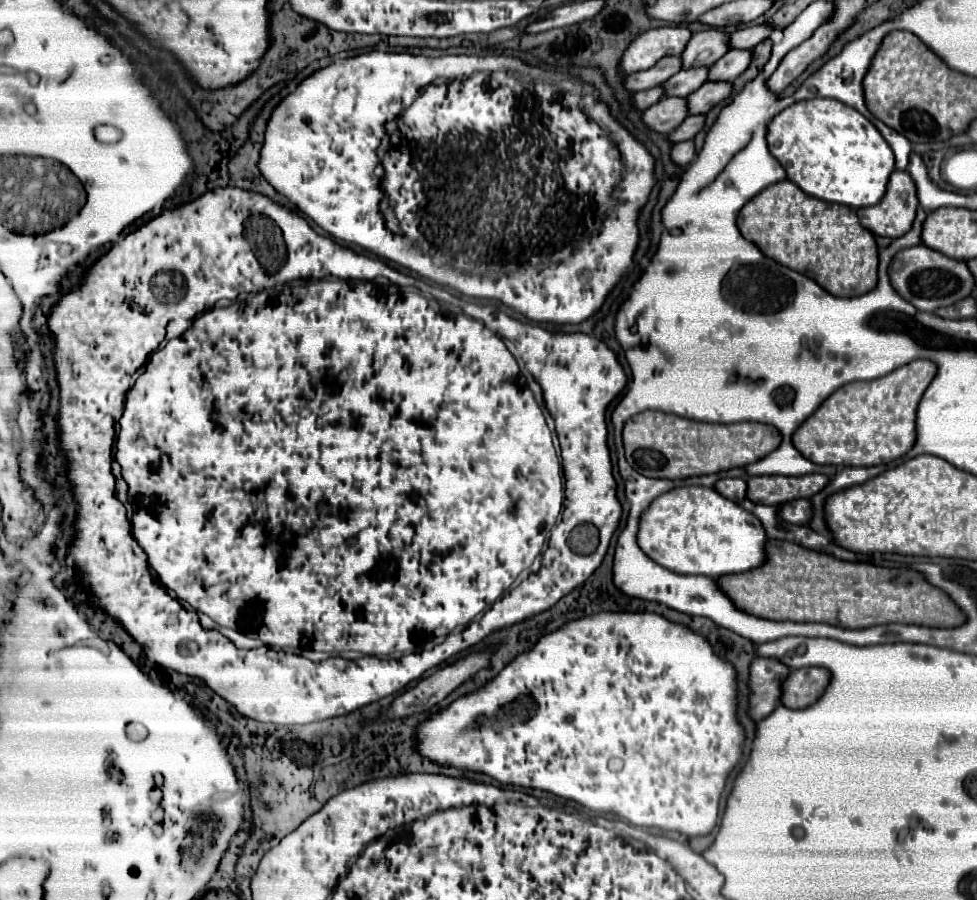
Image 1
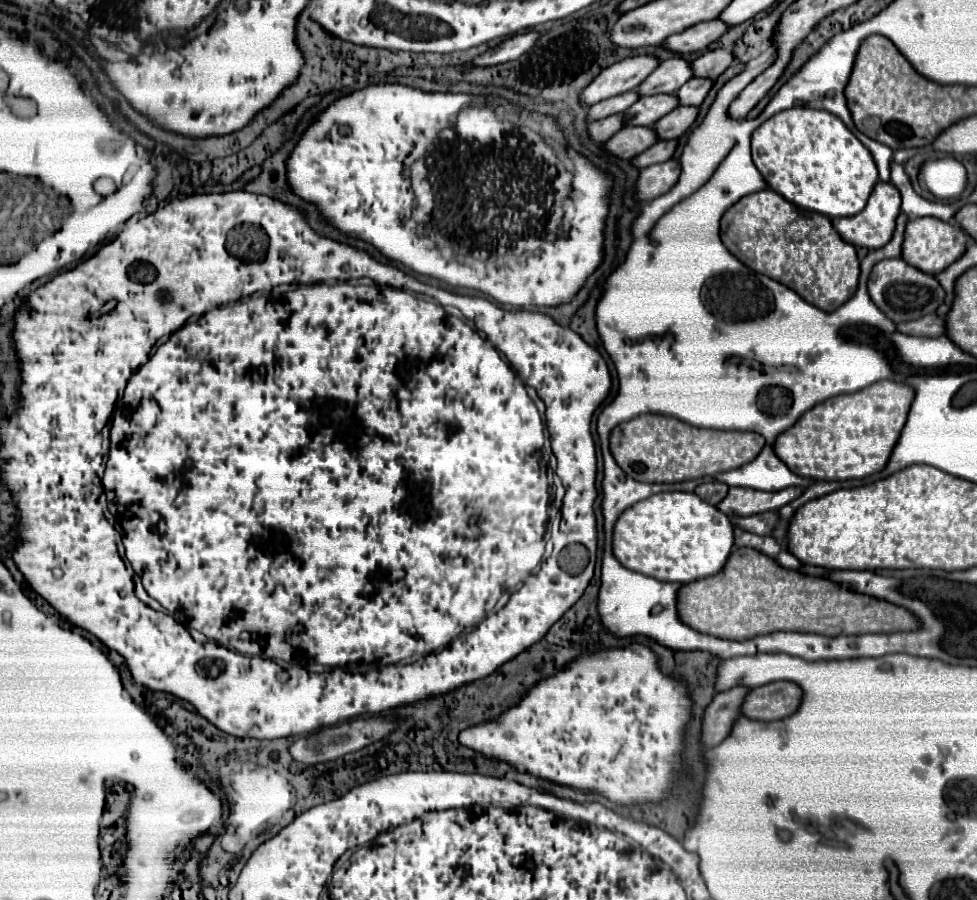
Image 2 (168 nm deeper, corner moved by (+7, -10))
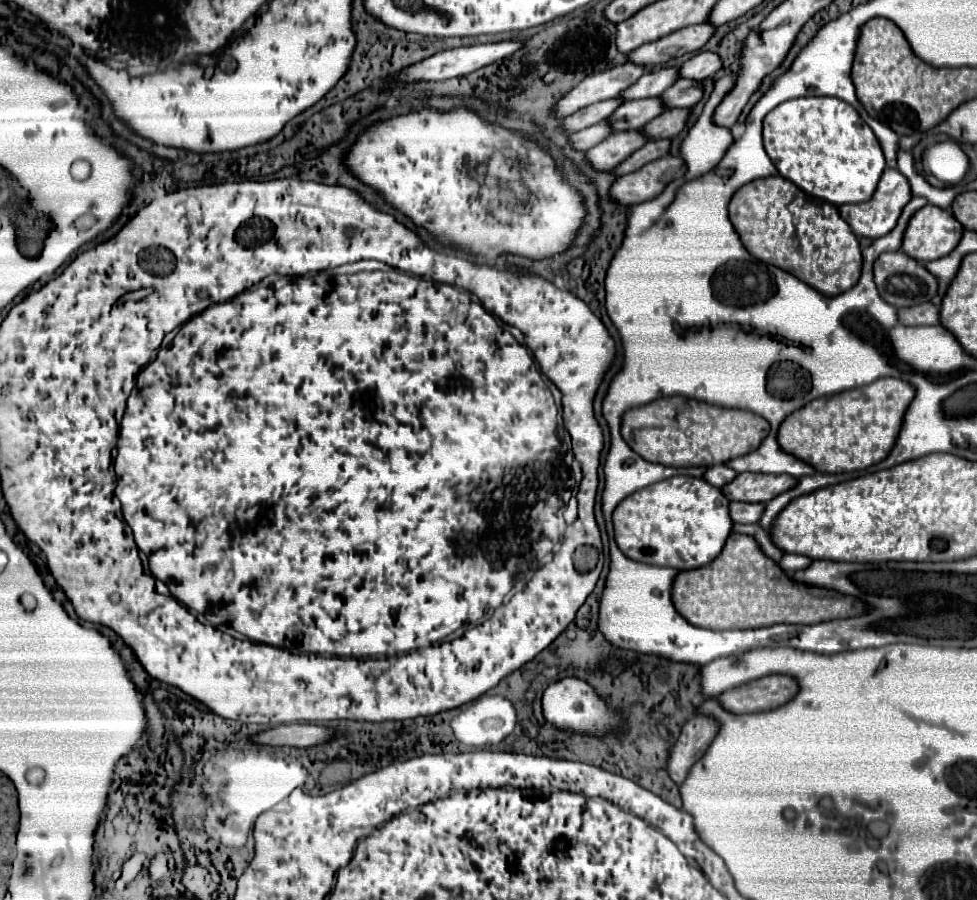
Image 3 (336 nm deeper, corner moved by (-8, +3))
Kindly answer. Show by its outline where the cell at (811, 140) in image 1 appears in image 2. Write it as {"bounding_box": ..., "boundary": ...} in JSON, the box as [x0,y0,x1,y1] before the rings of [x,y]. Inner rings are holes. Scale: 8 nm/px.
{"bounding_box":[752,106,878,218],"boundary":[[[804,106],[774,114],[770,120],[766,120],[762,126],[754,130],[752,160],[758,172],[764,176],[766,184],[772,186],[774,192],[780,192],[780,196],[804,210],[814,210],[830,218],[854,216],[856,212],[860,212],[868,202],[874,184],[878,182],[878,170],[870,152],[844,126],[844,122],[826,110],[814,110]]]}

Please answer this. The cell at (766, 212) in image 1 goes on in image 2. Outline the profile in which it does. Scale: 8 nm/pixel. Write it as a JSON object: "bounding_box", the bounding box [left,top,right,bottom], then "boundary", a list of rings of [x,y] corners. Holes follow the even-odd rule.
{"bounding_box":[720,188,860,312],"boundary":[[[770,188],[748,194],[730,206],[722,216],[720,236],[724,246],[744,266],[788,286],[808,304],[824,312],[842,306],[858,288],[860,264],[856,250],[840,238],[830,218],[796,208]]]}

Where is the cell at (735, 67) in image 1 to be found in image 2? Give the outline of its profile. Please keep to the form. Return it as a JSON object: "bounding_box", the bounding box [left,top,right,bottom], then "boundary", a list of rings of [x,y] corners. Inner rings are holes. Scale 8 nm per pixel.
{"bounding_box":[674,78,712,106],"boundary":[[[692,78],[682,88],[678,88],[678,92],[674,94],[680,100],[680,106],[700,106],[710,88],[712,88],[712,80]]]}

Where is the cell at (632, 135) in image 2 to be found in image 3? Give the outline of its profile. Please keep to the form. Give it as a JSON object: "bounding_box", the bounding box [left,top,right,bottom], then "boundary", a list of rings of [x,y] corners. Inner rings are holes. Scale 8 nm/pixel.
{"bounding_box":[587,129,649,171],"boundary":[[[635,129],[617,131],[617,133],[611,133],[603,143],[591,147],[587,151],[587,159],[599,171],[613,169],[621,161],[625,161],[633,151],[641,149],[647,141],[649,139],[647,139],[647,135],[643,131],[635,131]]]}

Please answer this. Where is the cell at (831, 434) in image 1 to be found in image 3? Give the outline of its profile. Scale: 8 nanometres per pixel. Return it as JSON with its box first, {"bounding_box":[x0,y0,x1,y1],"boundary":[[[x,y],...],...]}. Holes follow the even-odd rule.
{"bounding_box":[779,377,915,473],"boundary":[[[881,377],[871,385],[819,397],[791,413],[779,427],[783,451],[803,459],[823,473],[863,471],[883,461],[897,441],[903,417],[915,397],[915,387],[903,379]]]}

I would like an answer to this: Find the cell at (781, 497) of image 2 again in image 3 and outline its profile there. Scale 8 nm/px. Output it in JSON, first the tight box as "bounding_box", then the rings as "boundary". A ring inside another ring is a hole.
{"bounding_box":[721,473,799,503],"boundary":[[[739,473],[721,491],[729,501],[767,503],[773,497],[789,491],[799,479],[791,475],[763,475],[763,473]]]}

